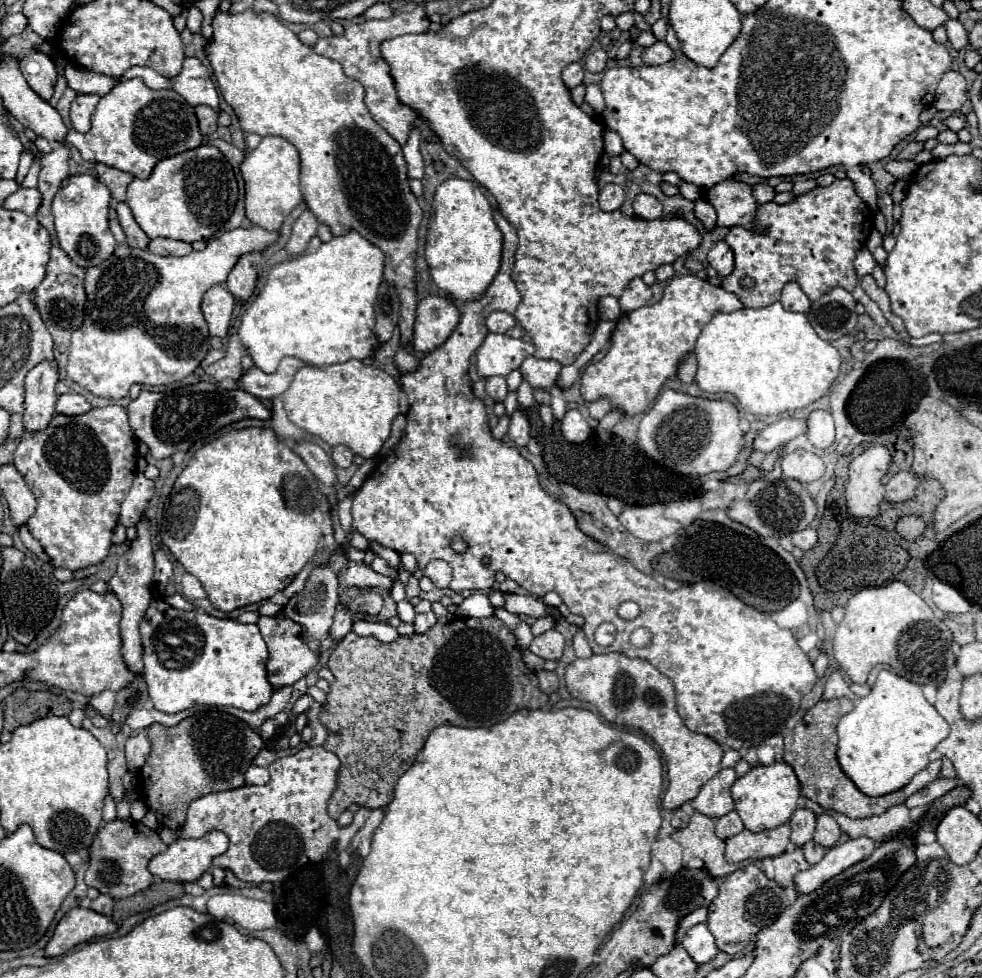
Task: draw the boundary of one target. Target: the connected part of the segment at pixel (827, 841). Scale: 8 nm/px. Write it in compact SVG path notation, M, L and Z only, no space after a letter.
M820 814L818 816L818 824L816 824L816 832L814 832L814 842L816 844L820 844L824 848L832 848L838 842L840 834L842 834L842 830L830 814Z

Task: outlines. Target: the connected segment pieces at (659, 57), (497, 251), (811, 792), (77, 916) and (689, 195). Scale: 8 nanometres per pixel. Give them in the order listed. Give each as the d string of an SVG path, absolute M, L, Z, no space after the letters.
M656 42L654 46L648 46L648 48L644 48L644 52L642 52L644 64L650 64L650 66L666 64L666 62L672 60L672 58L674 58L674 52L668 48L666 42Z
M448 178L436 188L425 245L425 258L432 280L458 302L484 294L500 268L502 234L494 222L492 206L478 184Z
M856 696L854 700L836 698L836 700L818 702L816 706L812 706L806 712L806 716L798 722L798 726L784 738L784 762L788 762L794 768L796 776L800 780L800 786L802 786L802 794L806 798L814 800L816 804L820 804L824 810L834 810L834 812L840 812L848 818L868 818L868 816L882 814L890 806L902 804L908 796L926 788L932 780L938 778L938 774L932 774L930 766L928 766L926 770L916 774L912 778L912 782L906 784L904 788L890 792L890 794L884 794L884 796L878 796L878 798L866 796L854 786L854 782L840 770L838 760L836 760L836 742L838 742L836 724L844 714L853 710L856 700L860 700L860 698L864 698L864 696Z
M72 908L58 922L50 942L44 948L44 956L48 956L48 958L62 956L64 952L72 950L78 944L90 942L92 938L102 938L108 934L114 934L116 930L118 930L118 924L112 922L112 918L102 916L94 910Z
M684 182L679 186L679 193L686 199L696 201L703 195L702 190L694 184Z

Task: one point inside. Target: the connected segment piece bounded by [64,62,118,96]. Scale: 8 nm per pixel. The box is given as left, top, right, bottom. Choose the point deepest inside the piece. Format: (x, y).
(83, 81)

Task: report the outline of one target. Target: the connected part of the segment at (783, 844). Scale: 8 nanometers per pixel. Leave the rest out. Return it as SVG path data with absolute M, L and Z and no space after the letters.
M782 824L772 830L764 832L750 832L742 830L740 834L726 840L726 860L728 862L742 862L742 860L756 860L782 854L790 844L790 826Z

